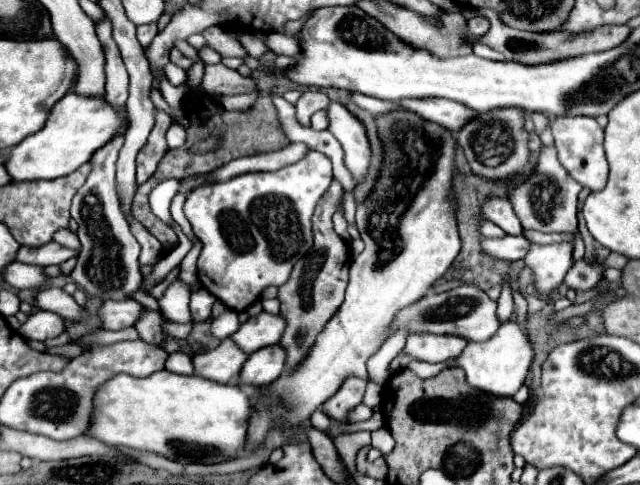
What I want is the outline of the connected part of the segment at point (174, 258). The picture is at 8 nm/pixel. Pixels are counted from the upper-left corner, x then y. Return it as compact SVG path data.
M173 222L171 227L178 237L179 245L175 250L161 258L160 261L155 264L153 271L144 277L146 285L142 288L142 291L145 293L151 290L160 280L165 278L173 268L178 266L192 248L191 241L182 232L180 226Z

